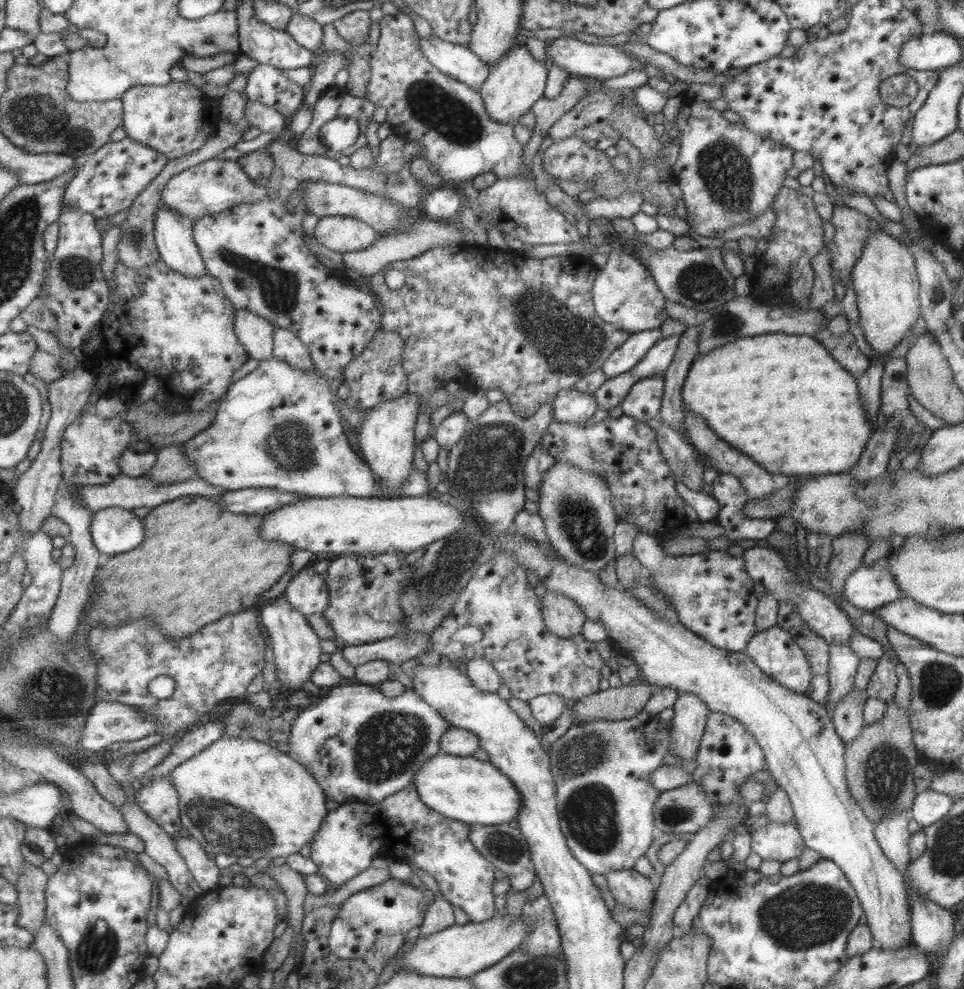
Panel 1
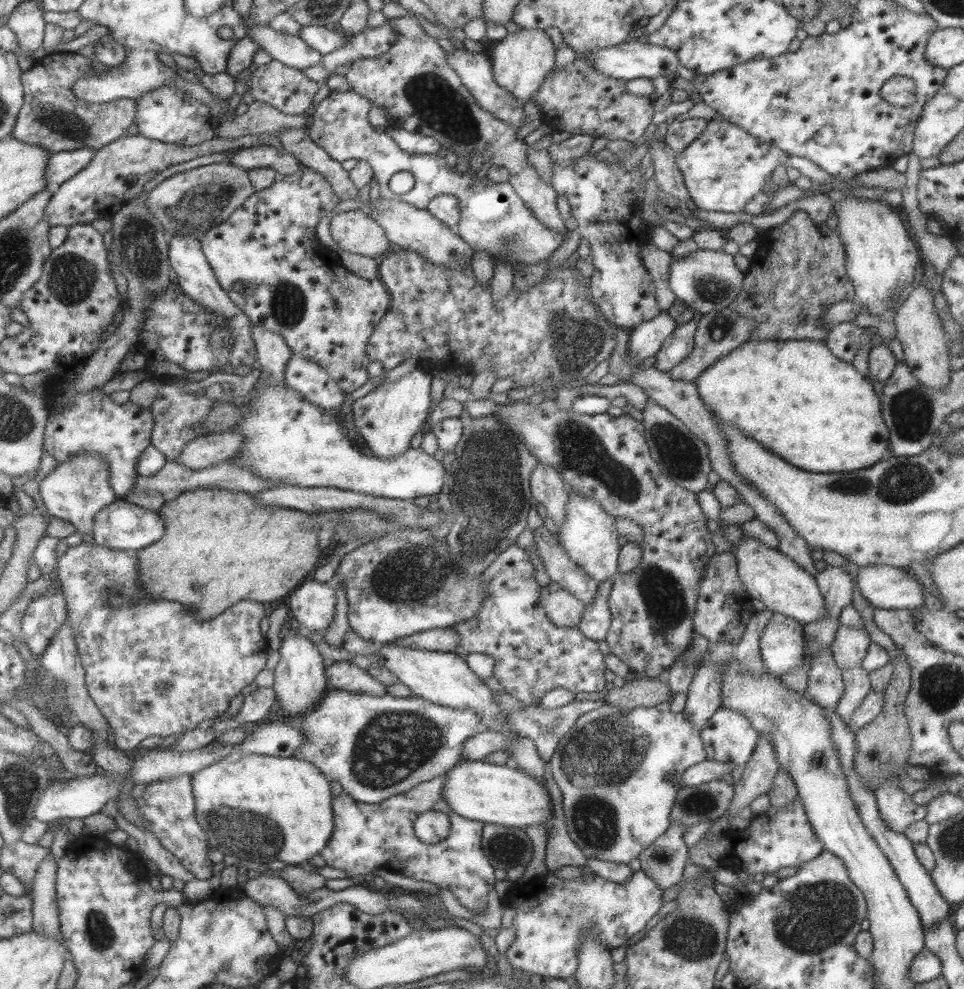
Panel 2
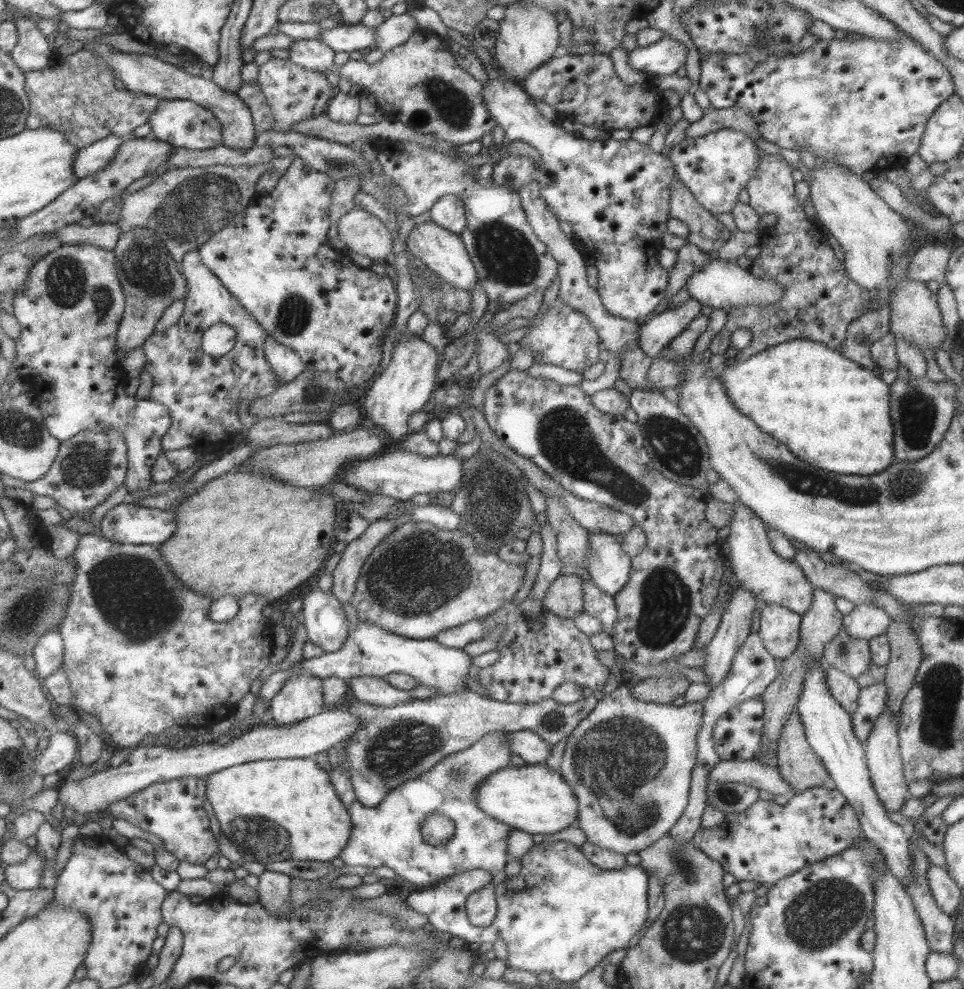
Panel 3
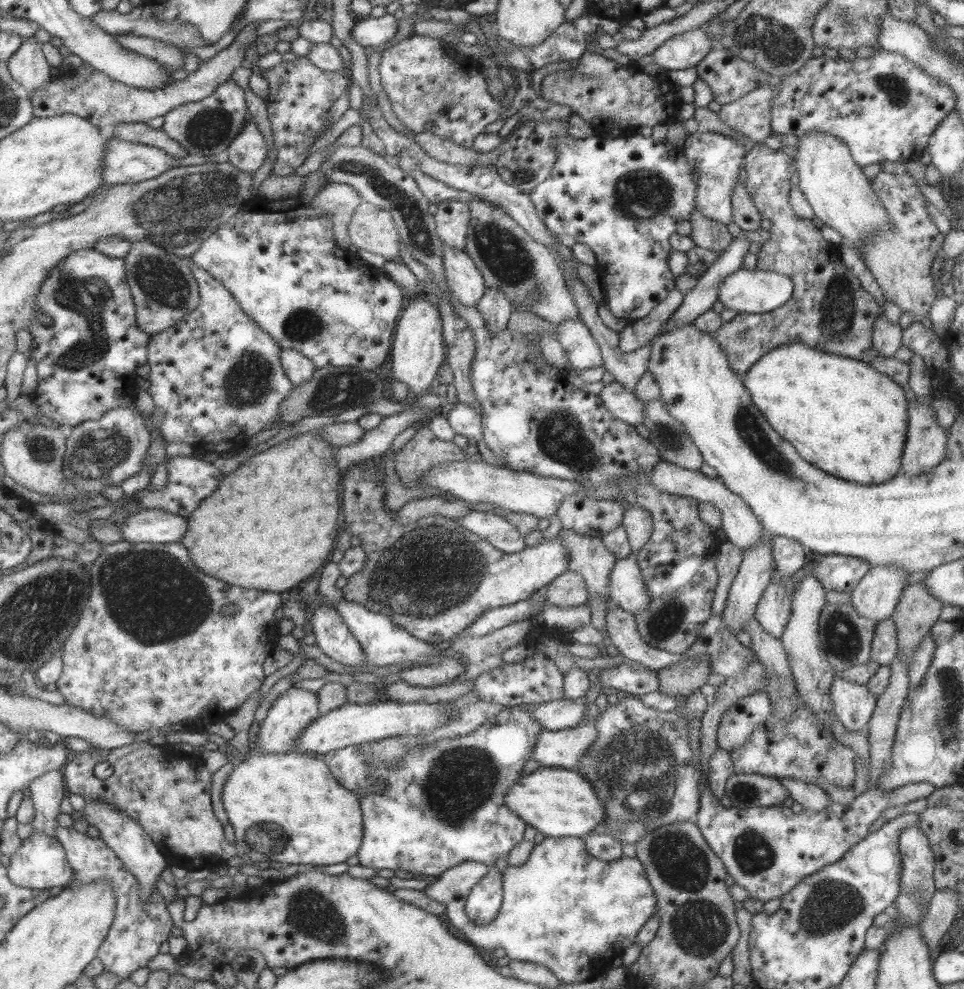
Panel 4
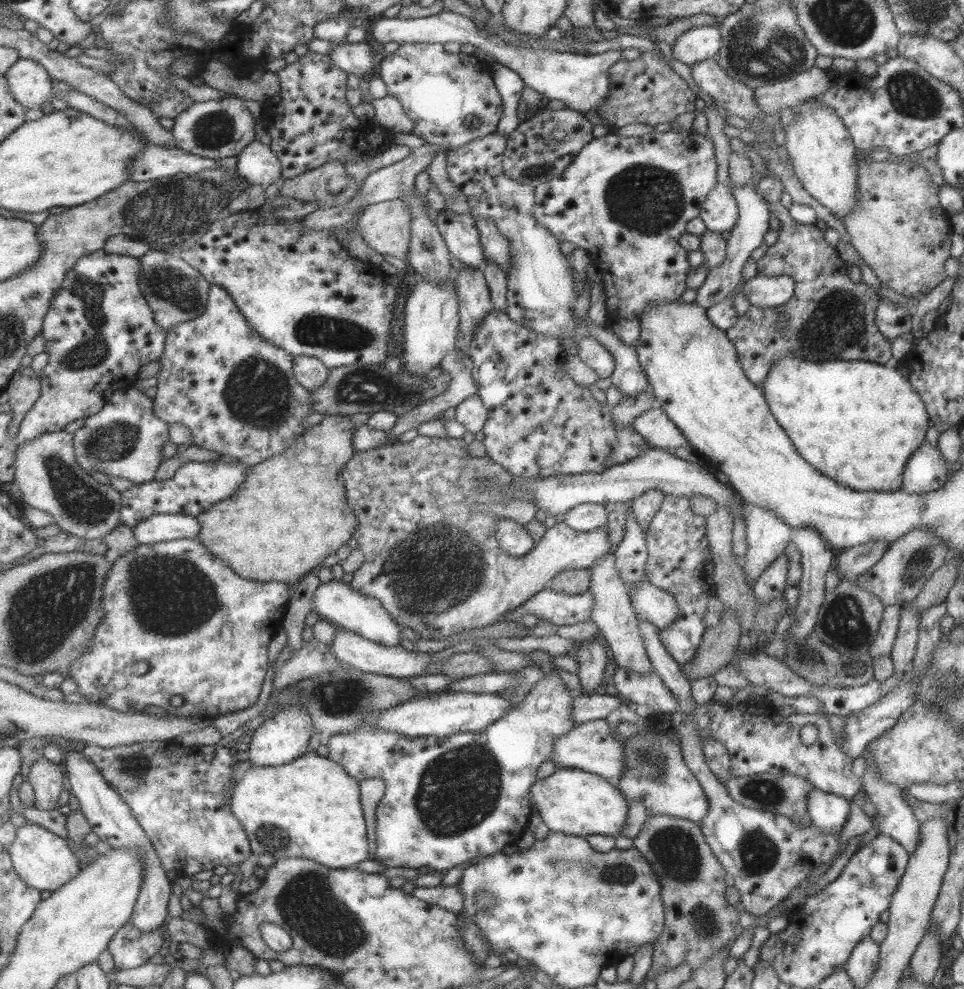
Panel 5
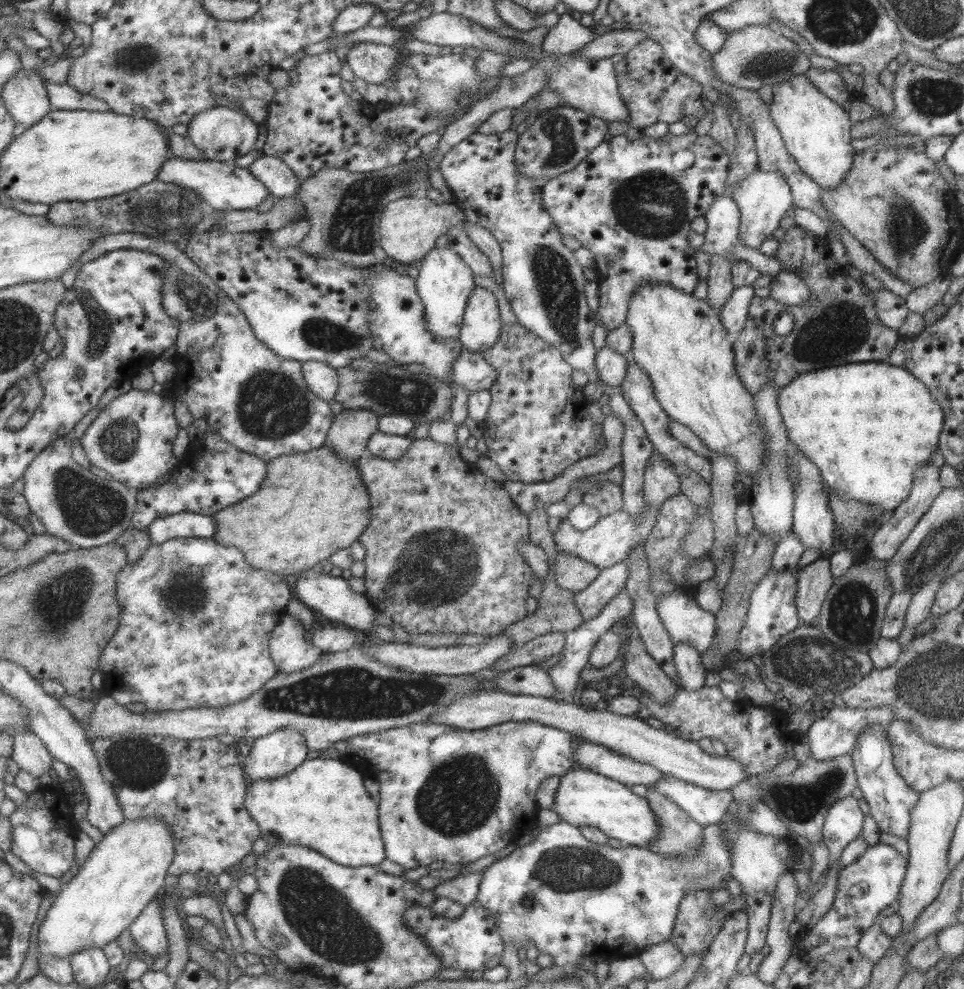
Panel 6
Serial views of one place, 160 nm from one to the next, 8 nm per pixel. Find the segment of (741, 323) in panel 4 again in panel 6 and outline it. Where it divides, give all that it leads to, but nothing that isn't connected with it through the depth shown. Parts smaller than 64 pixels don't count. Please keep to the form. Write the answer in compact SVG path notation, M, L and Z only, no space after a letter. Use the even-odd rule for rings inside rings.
M797 226L789 227L784 232L783 238L778 240L773 258L780 262L785 271L795 273L808 286L809 300L801 306L787 306L787 311L792 314L794 325L786 335L776 335L774 332L761 332L763 323L767 322L775 314L765 314L765 306L760 302L754 302L747 312L747 320L743 328L737 333L732 342L734 363L737 376L743 386L750 393L757 392L766 382L770 382L779 389L785 386L794 376L802 372L818 368L839 366L849 363L867 363L869 361L886 361L891 349L900 339L897 330L883 326L876 317L873 304L873 295L867 294L865 284L847 275L844 267L835 263L835 259L829 253L830 249L824 238L817 238L811 232L805 232Z

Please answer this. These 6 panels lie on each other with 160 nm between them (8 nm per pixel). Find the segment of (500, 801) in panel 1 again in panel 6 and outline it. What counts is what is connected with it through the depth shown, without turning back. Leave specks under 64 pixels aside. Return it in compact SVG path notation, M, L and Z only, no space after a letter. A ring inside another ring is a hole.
M571 768L563 777L559 777L559 787L553 798L551 809L562 821L577 828L591 826L604 832L609 838L619 840L622 845L645 847L656 837L657 825L654 811L645 799L632 794L629 787L605 778L605 776L581 768Z

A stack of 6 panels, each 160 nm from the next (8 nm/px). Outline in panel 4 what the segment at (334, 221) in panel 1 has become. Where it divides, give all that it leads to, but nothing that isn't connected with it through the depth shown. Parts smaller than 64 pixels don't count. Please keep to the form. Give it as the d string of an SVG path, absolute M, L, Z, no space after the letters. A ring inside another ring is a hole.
M362 201L354 210L347 226L351 246L383 256L385 260L396 260L399 234L395 229L391 213Z

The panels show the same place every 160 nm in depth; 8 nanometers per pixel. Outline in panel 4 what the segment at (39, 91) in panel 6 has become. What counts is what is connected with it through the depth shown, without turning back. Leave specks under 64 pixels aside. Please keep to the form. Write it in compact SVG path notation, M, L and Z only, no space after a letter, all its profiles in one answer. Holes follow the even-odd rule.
M33 37L24 39L19 50L8 60L10 71L23 88L37 91L50 82L49 66L41 53L41 44Z

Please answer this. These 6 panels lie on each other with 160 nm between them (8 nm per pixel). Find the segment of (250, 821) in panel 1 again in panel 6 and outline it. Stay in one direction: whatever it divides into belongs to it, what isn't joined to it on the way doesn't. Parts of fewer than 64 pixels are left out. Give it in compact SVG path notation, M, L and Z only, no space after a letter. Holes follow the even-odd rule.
M327 756L305 759L294 769L275 780L252 781L245 792L244 807L257 823L258 838L266 847L297 844L351 868L381 862L385 853L377 820L378 799L367 795L361 773Z

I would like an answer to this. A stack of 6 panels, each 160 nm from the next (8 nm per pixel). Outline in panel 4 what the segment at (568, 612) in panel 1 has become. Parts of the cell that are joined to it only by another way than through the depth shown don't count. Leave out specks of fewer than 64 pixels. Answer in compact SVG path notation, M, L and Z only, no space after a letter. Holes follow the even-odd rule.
M573 571L556 576L544 590L547 603L556 607L570 607L586 604L589 596L583 577Z

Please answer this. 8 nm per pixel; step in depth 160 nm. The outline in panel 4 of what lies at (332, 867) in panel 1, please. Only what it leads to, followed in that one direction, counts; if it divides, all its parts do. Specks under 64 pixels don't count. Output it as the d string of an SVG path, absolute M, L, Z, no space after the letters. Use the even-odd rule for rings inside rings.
M515 706L506 710L505 713L499 712L496 716L488 719L483 725L479 726L473 732L466 734L465 736L458 736L457 738L440 738L426 744L418 744L414 748L410 748L402 760L398 760L396 764L392 766L384 766L382 762L368 762L364 758L364 754L360 752L358 745L344 746L337 750L326 752L321 756L321 759L327 765L331 777L337 781L339 787L347 789L353 795L358 798L358 803L362 814L362 839L358 849L356 850L358 864L361 866L367 866L373 869L389 868L389 870L400 870L402 872L412 872L412 874L423 874L423 876L438 877L441 873L451 868L456 864L462 862L482 862L483 864L494 864L496 858L506 858L509 854L509 850L521 842L524 828L526 824L521 820L514 812L511 812L503 802L503 795L509 789L509 786L515 784L515 780L521 775L521 768L523 762L530 759L531 751L534 748L537 735L543 730L529 715L529 706ZM379 785L385 785L383 790L375 790L371 792L371 789L377 789Z

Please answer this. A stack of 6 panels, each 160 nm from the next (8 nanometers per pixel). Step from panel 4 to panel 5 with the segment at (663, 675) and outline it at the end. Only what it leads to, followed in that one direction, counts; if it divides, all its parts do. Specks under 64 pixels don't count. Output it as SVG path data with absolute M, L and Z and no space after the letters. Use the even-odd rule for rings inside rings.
M724 611L720 623L707 628L693 656L687 664L681 664L679 671L690 683L713 676L719 668L731 664L734 652L739 648L737 642L743 634L734 614Z

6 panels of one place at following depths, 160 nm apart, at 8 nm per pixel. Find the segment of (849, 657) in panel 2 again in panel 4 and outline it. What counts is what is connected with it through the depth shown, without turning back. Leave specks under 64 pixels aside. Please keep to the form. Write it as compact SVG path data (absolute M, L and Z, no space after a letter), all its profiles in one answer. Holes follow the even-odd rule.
M873 566L859 579L850 592L850 605L857 616L873 624L890 618L903 590L903 580L909 572L896 566Z

